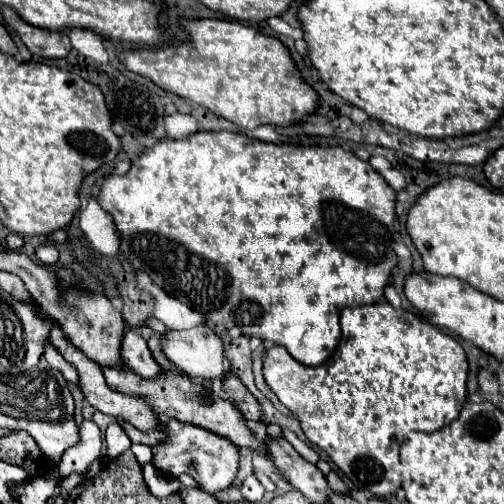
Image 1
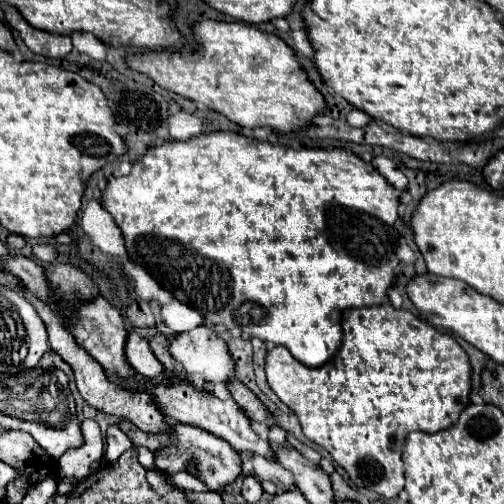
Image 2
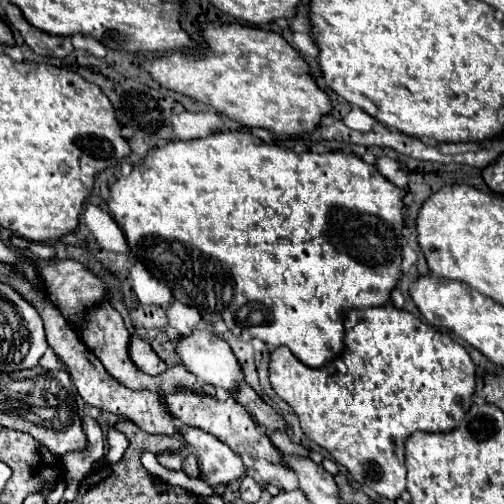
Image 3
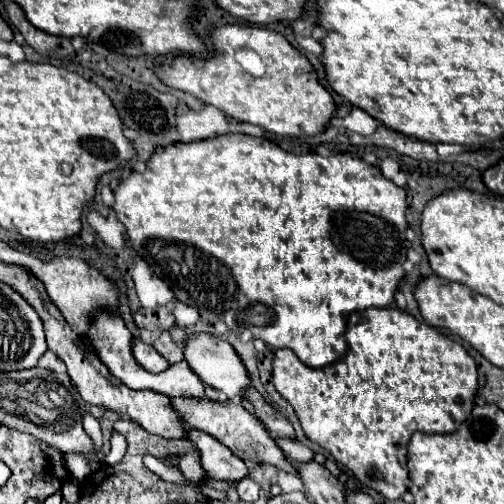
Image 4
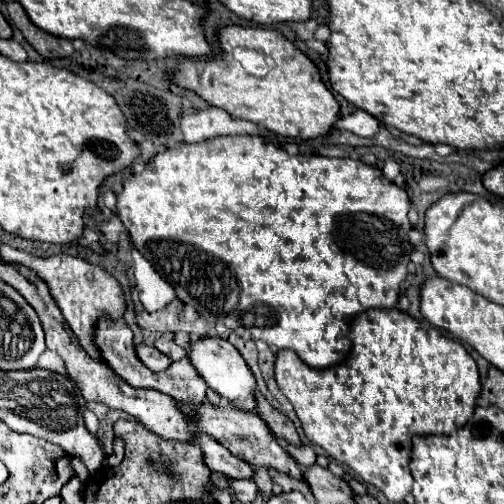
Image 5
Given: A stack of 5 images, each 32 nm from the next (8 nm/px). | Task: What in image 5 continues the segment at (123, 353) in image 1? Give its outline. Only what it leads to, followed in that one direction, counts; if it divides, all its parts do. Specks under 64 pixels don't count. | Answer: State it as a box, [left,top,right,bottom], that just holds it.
[136,344,172,370]

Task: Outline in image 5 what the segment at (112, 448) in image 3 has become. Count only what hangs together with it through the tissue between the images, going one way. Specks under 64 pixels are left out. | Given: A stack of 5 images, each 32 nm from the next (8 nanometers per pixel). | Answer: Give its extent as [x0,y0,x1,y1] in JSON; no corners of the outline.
[106,438,124,466]

